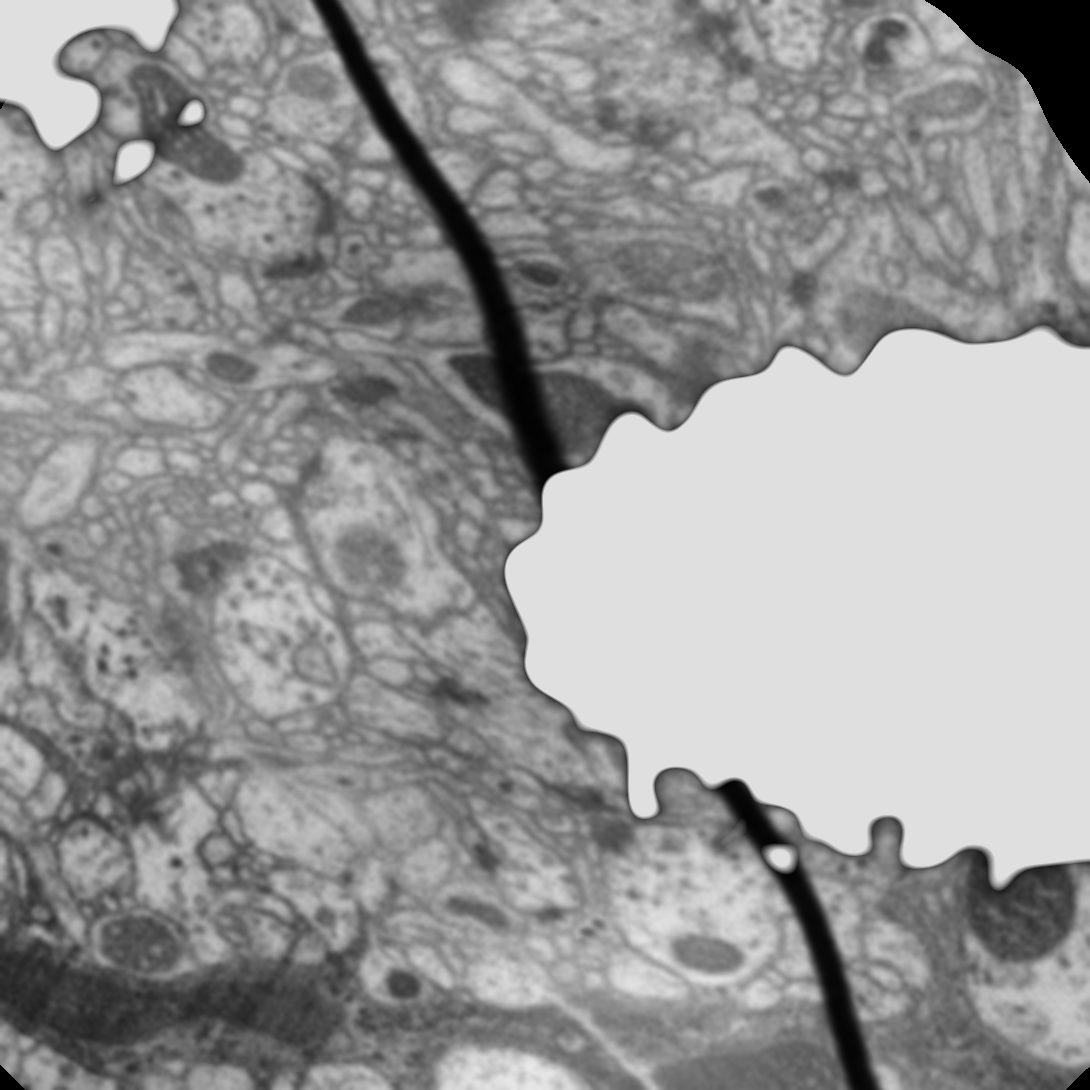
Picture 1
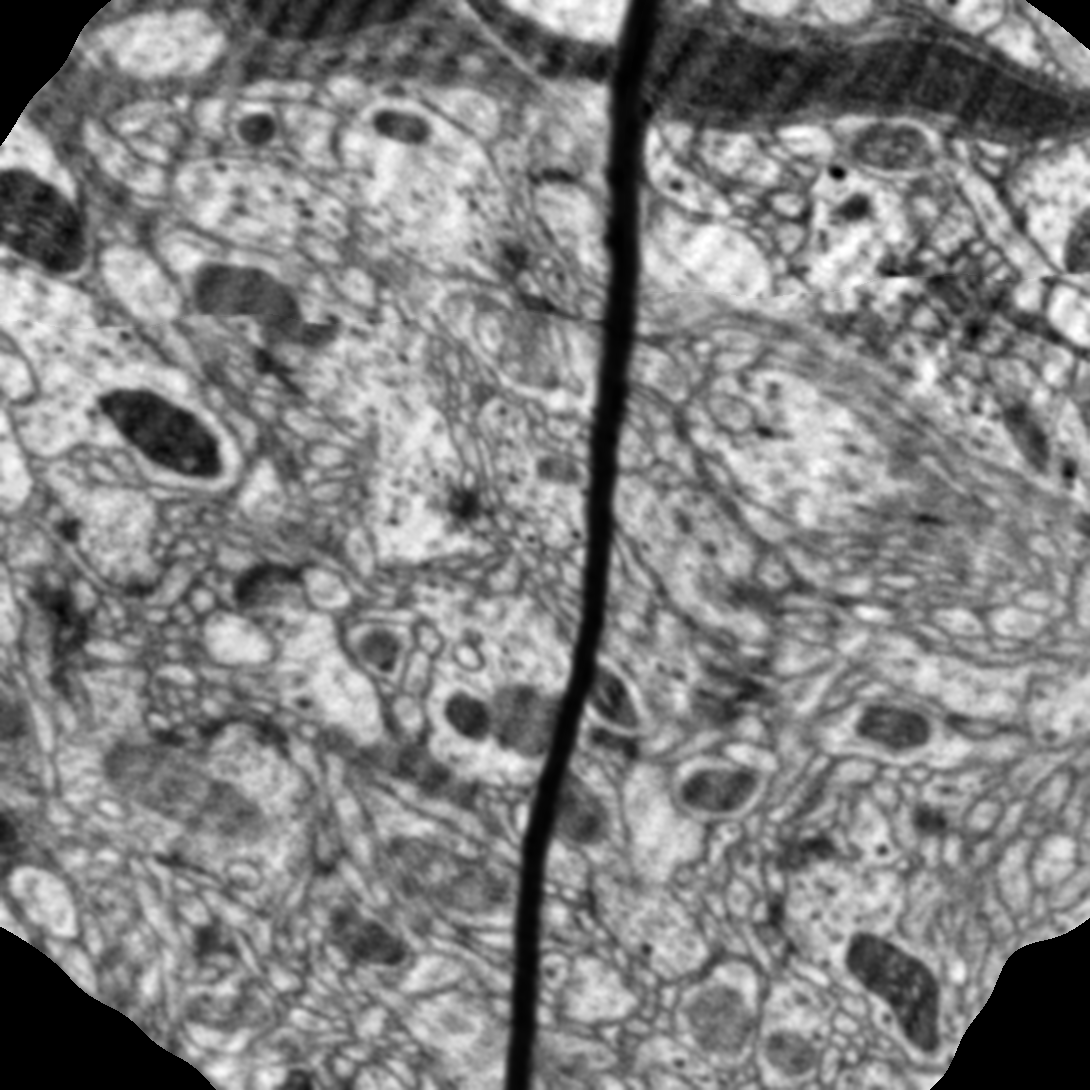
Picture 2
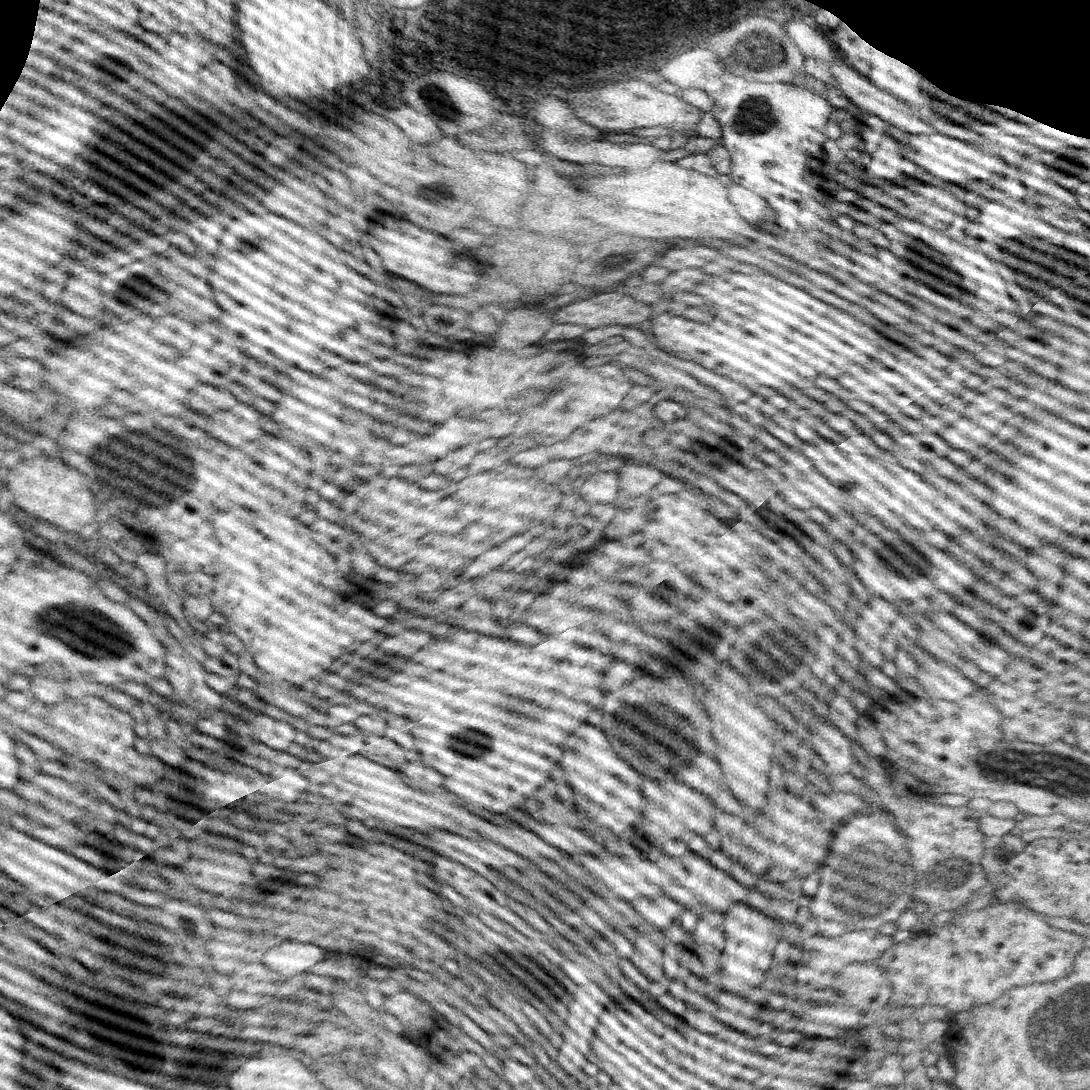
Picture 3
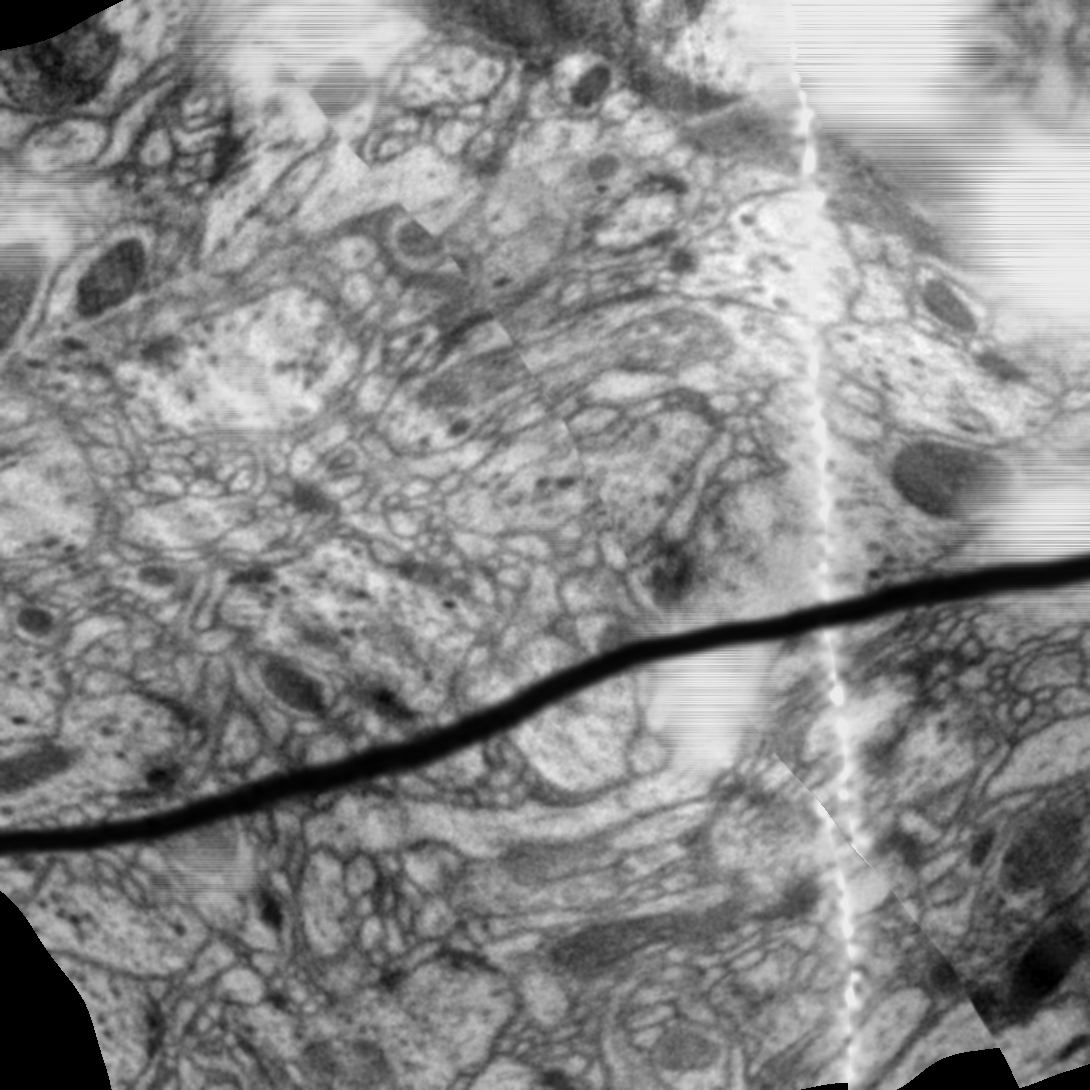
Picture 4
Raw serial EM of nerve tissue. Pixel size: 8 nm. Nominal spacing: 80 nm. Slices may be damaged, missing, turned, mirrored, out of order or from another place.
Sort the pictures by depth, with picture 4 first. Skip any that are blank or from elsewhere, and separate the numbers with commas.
4, 3, 2, 1

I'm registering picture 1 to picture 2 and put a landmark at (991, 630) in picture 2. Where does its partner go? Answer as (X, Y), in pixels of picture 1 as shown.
(158, 455)

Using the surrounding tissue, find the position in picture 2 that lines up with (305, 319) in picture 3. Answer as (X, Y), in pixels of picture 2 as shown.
(438, 219)

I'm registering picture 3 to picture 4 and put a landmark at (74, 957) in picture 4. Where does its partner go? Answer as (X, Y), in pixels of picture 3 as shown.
(1025, 979)

